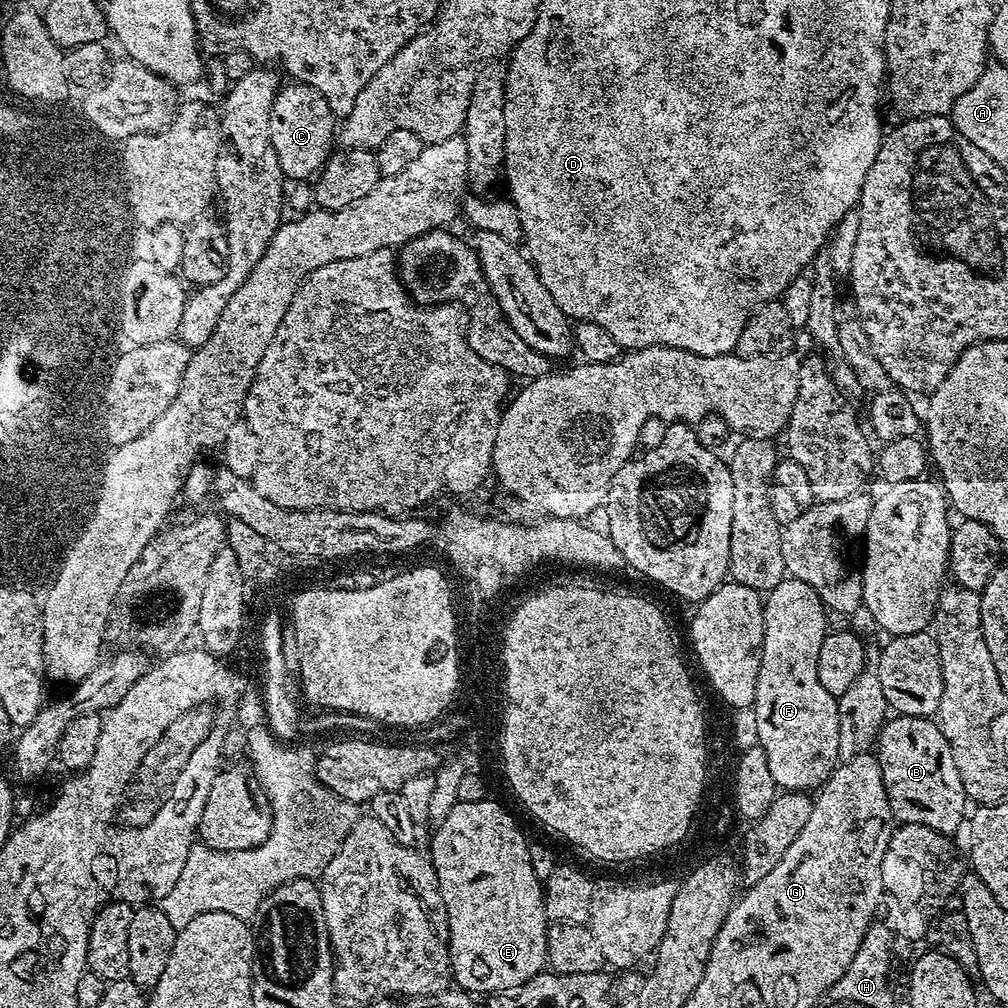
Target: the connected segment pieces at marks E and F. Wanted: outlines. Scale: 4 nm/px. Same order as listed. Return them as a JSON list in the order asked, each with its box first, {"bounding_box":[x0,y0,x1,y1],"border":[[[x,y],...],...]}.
[{"bounding_box":[430,798,550,994],"border":[[[495,798],[453,805],[436,833],[430,836],[430,859],[440,879],[440,893],[448,915],[446,939],[448,953],[452,955],[452,978],[469,994],[504,994],[545,971],[550,921],[544,915],[544,889],[530,864],[529,837],[524,837],[515,818]]]},{"bounding_box":[754,578,840,792],"border":[[[786,578],[764,600],[764,641],[760,651],[760,669],[754,705],[758,718],[758,747],[770,762],[777,789],[789,792],[808,792],[819,789],[832,774],[840,760],[838,754],[837,697],[822,686],[818,678],[818,654],[829,631],[826,609],[810,586],[801,580]]]}]

